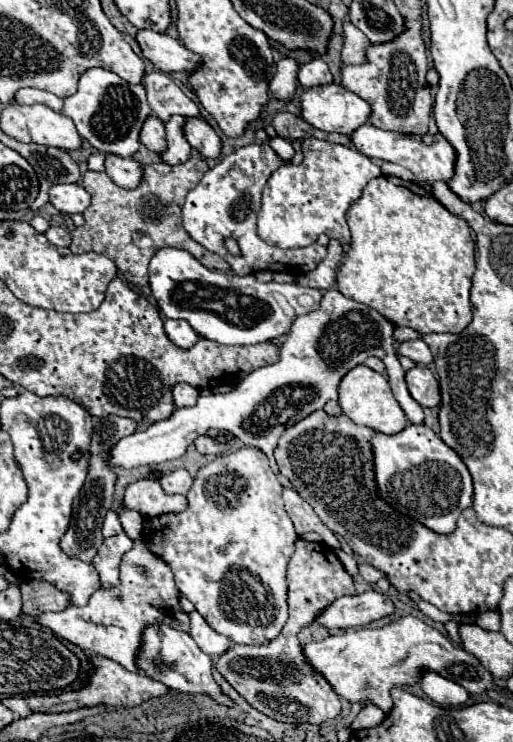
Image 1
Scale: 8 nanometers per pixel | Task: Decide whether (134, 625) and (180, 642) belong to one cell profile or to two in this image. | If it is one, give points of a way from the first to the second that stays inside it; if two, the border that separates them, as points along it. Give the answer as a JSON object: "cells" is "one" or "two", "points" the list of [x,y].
{"cells":"two","points":[[141,672],[138,657],[139,650],[143,647],[143,634],[147,628],[162,627],[163,624],[166,624],[168,627],[189,633]]}

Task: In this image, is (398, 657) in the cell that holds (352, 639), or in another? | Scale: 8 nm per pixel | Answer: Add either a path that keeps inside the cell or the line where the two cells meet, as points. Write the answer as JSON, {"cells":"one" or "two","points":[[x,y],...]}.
{"cells":"one","points":[[377,656]]}

